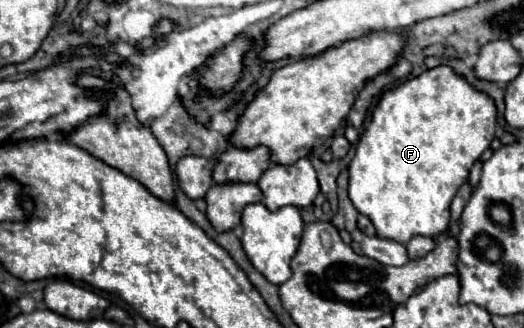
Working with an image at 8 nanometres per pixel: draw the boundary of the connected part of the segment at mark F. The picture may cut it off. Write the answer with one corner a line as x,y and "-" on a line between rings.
436,66
404,84
386,90
372,120
356,146
356,156
350,162
348,194
354,208
368,216
376,226
378,236
406,244
414,236
436,236
448,228
450,202
458,188
468,180
474,162
490,148
496,130
496,104
486,94
466,82
450,66

